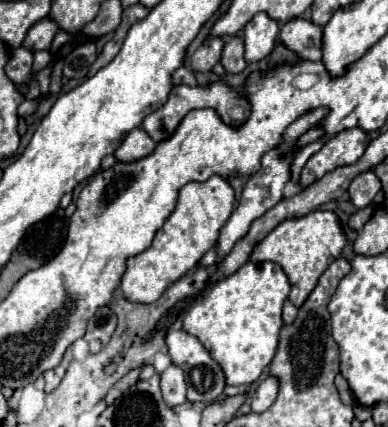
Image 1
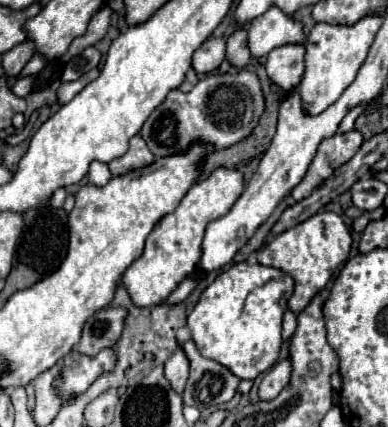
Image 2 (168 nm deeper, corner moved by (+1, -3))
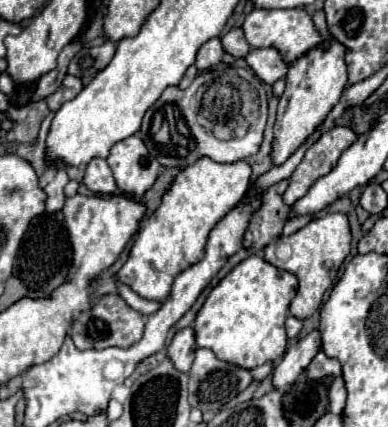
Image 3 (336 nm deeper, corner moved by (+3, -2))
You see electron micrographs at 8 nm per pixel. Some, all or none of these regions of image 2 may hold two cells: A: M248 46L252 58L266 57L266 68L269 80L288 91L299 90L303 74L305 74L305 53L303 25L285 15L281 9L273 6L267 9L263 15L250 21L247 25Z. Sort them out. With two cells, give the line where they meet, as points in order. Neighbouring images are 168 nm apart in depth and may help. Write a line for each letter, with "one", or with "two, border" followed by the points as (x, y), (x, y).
A: two, border (303, 44), (301, 42), (287, 42), (273, 48), (266, 56)

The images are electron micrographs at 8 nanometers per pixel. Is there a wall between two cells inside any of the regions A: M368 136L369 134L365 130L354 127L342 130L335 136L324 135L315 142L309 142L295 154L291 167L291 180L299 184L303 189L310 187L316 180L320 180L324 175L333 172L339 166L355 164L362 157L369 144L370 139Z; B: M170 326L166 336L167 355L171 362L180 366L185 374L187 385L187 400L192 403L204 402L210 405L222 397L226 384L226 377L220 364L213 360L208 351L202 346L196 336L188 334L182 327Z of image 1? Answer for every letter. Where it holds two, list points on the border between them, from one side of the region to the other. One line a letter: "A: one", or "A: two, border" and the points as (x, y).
A: two, border (329, 137), (303, 165), (297, 183)
B: one

